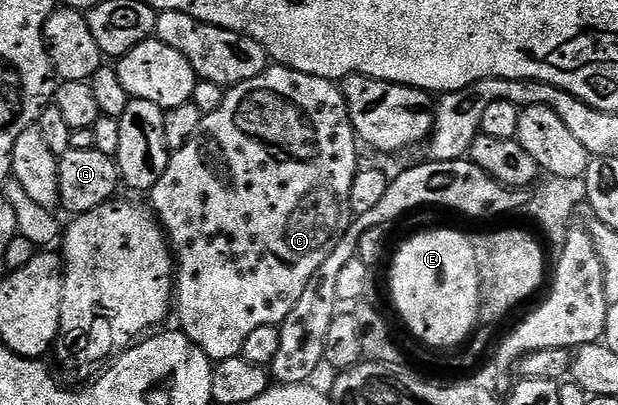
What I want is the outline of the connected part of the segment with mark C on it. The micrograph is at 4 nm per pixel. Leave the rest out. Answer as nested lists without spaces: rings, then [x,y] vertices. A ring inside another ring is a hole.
[[[277,64],[271,65],[260,76],[256,76],[256,80],[244,80],[244,84],[236,84],[229,87],[222,95],[222,103],[218,110],[203,117],[200,128],[196,132],[196,136],[192,136],[192,140],[188,140],[188,144],[184,144],[184,148],[173,151],[170,155],[170,163],[164,172],[164,176],[160,176],[160,180],[148,192],[148,205],[154,212],[154,217],[162,223],[163,230],[166,231],[166,240],[170,243],[170,249],[174,255],[174,292],[172,295],[172,310],[176,315],[178,313],[177,325],[180,327],[181,333],[188,335],[194,345],[199,346],[207,356],[214,362],[223,362],[229,358],[239,357],[244,348],[244,340],[248,340],[248,336],[256,328],[264,328],[265,326],[281,326],[282,321],[288,316],[288,312],[292,312],[292,307],[296,305],[296,300],[300,300],[300,295],[304,293],[304,288],[308,284],[308,280],[312,280],[312,272],[316,272],[316,268],[320,268],[320,264],[324,264],[324,256],[328,256],[328,252],[332,252],[332,248],[336,244],[336,240],[342,235],[344,229],[344,221],[342,222],[342,213],[345,215],[350,208],[350,193],[352,192],[352,180],[358,174],[360,163],[358,163],[358,146],[359,139],[354,133],[354,125],[350,123],[350,113],[346,107],[346,101],[342,95],[341,89],[331,79],[321,78],[320,76],[308,76],[304,72],[296,72],[290,70],[286,66]]]

